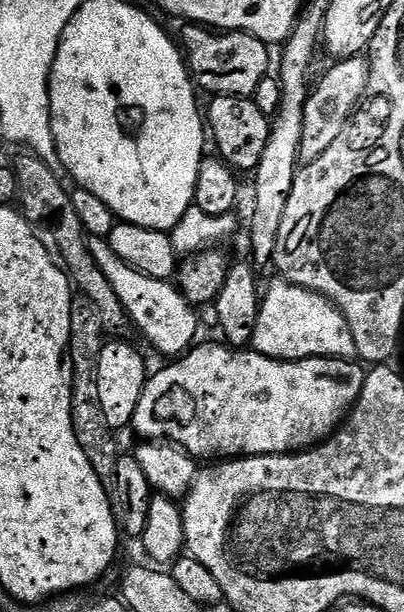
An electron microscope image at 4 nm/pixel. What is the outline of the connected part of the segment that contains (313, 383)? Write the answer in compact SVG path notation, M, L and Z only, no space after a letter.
M196 343L186 354L178 357L168 368L163 368L160 372L152 371L147 378L147 385L141 394L141 402L137 402L137 410L133 414L130 427L135 428L135 432L144 441L158 440L168 444L176 444L179 448L184 448L190 456L194 456L203 462L219 462L224 458L242 458L244 456L277 456L280 454L304 451L314 448L317 444L322 444L328 436L332 435L347 419L353 405L359 400L359 395L363 389L364 369L359 369L358 363L350 359L323 359L313 357L308 360L274 360L254 350L236 350L226 343L202 344Z

